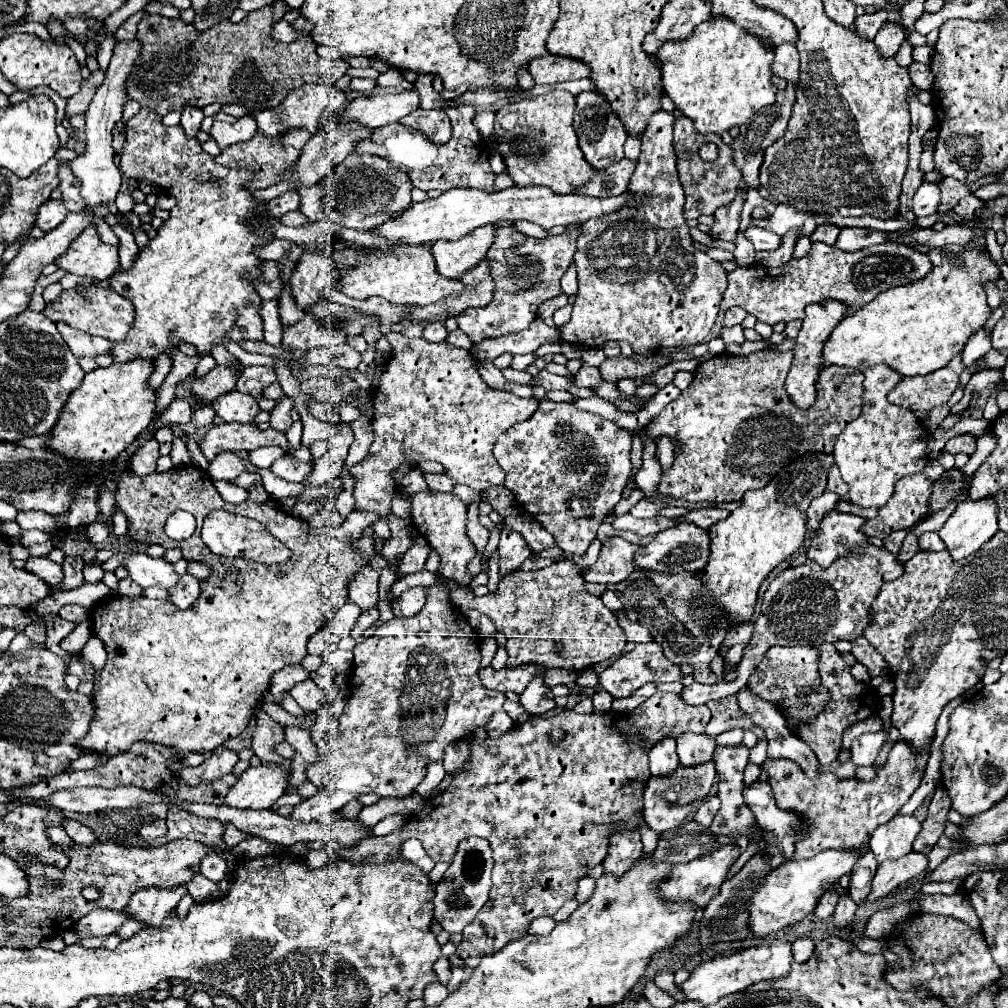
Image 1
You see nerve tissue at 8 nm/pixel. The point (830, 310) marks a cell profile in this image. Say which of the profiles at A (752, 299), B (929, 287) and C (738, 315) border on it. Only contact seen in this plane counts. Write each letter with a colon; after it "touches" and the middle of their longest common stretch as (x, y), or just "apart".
A: touches (824, 300)
B: touches (828, 338)
C: apart

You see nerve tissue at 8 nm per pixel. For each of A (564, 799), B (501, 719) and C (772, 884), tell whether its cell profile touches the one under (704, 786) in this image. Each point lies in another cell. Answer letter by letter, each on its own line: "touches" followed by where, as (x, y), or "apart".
A: touches (642, 798)
B: apart
C: apart

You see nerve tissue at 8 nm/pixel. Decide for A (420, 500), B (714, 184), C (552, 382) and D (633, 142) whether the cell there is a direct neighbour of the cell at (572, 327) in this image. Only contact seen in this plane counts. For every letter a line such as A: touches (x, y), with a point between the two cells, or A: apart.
A: apart
B: touches (677, 169)
C: apart
D: touches (640, 147)

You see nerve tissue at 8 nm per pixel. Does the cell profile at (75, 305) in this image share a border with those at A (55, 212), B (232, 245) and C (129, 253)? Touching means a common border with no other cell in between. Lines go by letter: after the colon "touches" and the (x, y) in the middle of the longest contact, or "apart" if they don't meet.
A: apart
B: touches (133, 315)
C: apart

